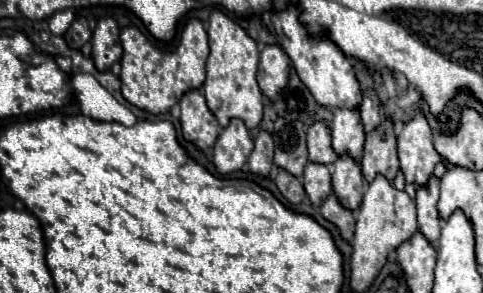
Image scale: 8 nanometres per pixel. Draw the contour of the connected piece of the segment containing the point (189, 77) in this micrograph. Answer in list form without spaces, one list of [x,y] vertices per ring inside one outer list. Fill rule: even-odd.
[[[199,20],[187,22],[187,26],[181,32],[179,44],[173,52],[165,52],[155,44],[151,44],[147,36],[135,26],[129,26],[121,32],[121,44],[123,44],[123,58],[121,58],[123,70],[119,76],[121,92],[123,98],[133,106],[147,110],[151,114],[165,114],[181,100],[185,92],[203,86],[209,44],[207,44],[207,32]]]

